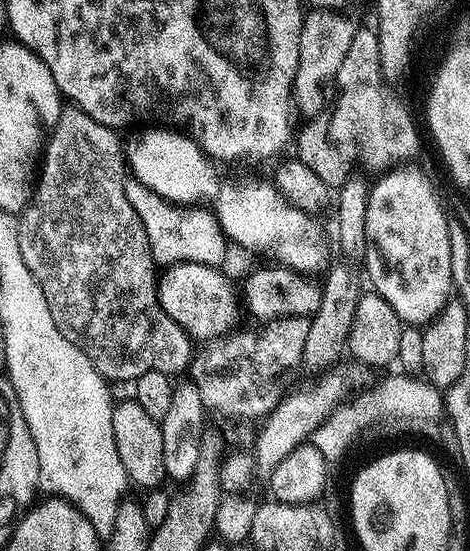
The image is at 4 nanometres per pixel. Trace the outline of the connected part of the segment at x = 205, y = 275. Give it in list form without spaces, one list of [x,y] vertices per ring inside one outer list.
[[[179,262],[176,266],[166,267],[157,278],[161,308],[187,333],[188,338],[200,338],[203,344],[232,333],[239,312],[241,314],[236,287],[234,290],[230,280],[221,273],[220,269],[196,262]]]

